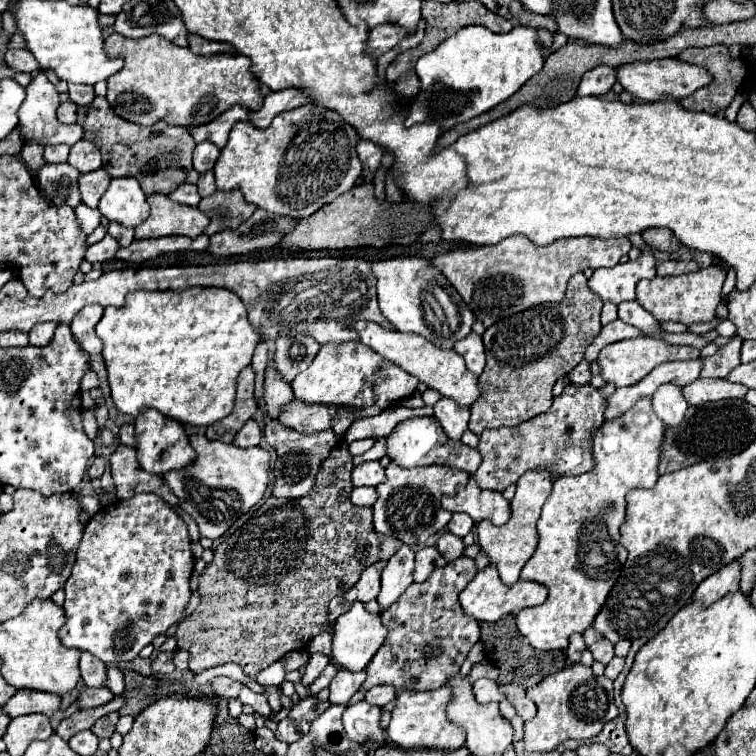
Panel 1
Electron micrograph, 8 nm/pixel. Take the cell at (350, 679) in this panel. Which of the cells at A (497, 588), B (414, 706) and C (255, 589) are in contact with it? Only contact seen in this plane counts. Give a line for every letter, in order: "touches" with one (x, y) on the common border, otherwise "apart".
A: apart
B: apart
C: apart

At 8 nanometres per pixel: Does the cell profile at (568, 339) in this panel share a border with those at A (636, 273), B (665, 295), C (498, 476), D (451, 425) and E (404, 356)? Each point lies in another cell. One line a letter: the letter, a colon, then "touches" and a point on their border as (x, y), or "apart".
A: touches (593, 291)
B: apart
C: touches (516, 424)
D: touches (469, 418)
E: touches (479, 390)

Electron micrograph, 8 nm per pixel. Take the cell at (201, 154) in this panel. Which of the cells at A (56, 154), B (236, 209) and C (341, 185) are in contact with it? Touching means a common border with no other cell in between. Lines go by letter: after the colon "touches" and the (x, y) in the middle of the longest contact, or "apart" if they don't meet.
A: apart
B: apart
C: touches (216, 160)

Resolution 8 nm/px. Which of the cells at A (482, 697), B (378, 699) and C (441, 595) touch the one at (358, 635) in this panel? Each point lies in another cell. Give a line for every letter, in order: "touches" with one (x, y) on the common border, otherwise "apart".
A: apart
B: apart
C: touches (383, 640)

